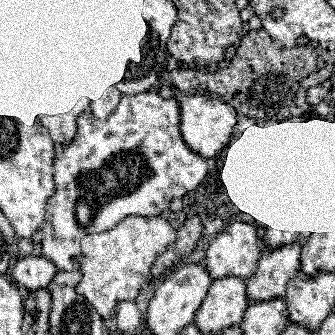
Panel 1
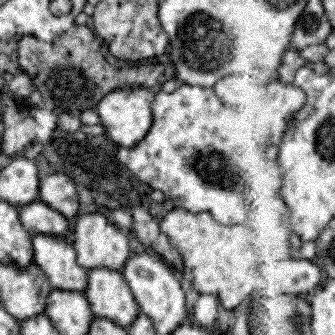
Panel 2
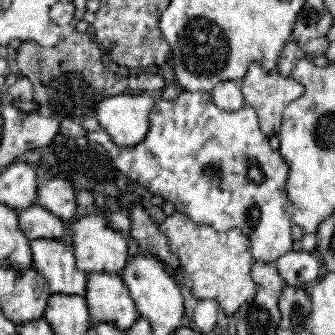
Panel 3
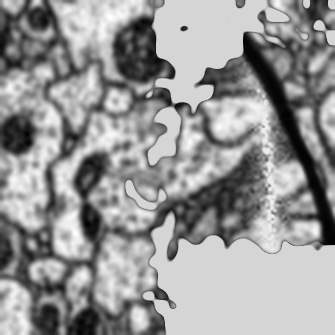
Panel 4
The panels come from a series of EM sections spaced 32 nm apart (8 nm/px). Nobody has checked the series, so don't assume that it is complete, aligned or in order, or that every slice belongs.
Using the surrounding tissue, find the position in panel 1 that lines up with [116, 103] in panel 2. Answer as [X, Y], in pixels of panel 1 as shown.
[218, 109]

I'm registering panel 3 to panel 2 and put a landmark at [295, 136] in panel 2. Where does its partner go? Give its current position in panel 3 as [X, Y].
[295, 130]

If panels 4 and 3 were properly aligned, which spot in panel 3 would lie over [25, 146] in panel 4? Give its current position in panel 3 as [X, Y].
[317, 140]

